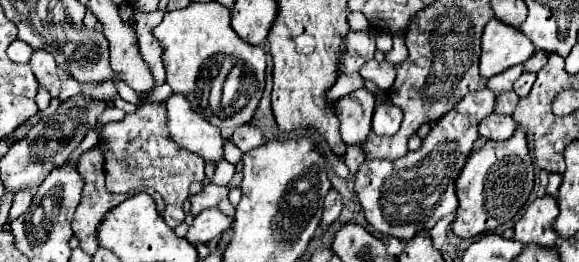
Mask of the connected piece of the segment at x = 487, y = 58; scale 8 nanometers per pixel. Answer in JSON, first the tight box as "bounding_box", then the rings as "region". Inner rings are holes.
{"bounding_box":[479,17,533,79],"region":[[[493,17],[483,31],[479,71],[489,79],[513,65],[525,63],[533,53],[533,43],[519,29]]]}

